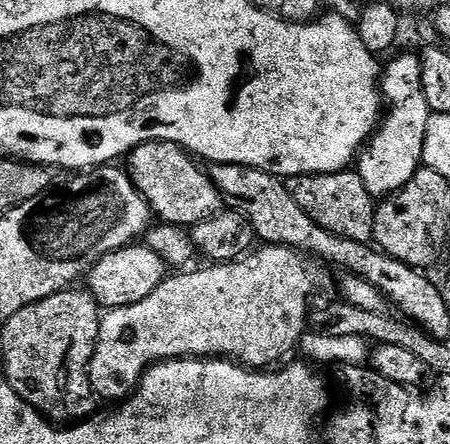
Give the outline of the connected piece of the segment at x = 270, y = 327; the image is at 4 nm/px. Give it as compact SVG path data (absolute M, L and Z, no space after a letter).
M275 245L261 248L261 251L253 250L235 261L220 261L201 271L173 274L176 276L173 279L172 276L165 278L160 287L150 293L150 297L134 305L111 308L100 320L100 336L88 366L88 379L93 392L101 400L123 401L140 386L145 371L153 363L166 359L219 357L253 369L266 369L279 364L279 359L291 347L293 350L306 332L306 324L310 319L310 300L313 298L312 283L304 268L305 260L292 248Z

